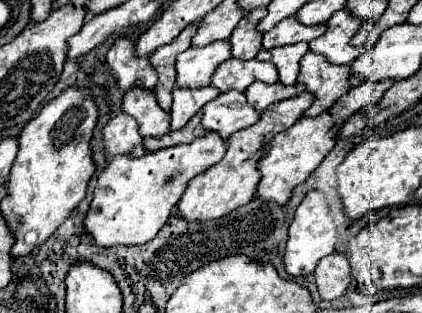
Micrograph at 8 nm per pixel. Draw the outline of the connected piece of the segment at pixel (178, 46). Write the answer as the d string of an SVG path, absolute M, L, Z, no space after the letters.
M193 22L173 42L169 42L167 46L161 46L159 50L155 50L151 54L151 64L159 74L159 82L155 86L155 96L163 110L171 108L171 90L175 86L175 76L177 76L175 60L181 52L185 52L191 46L191 38L195 36L197 28L199 28L199 22Z

